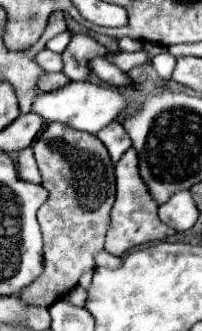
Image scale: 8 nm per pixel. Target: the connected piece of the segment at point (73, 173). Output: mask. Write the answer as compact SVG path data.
M49 123L33 143L33 151L43 175L43 187L49 191L49 199L37 213L45 241L45 271L19 297L31 305L51 305L67 295L85 271L95 269L95 255L103 251L111 221L115 169L105 145L95 135L75 131L63 123Z

